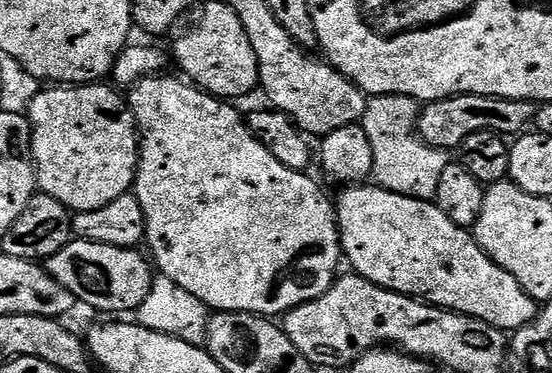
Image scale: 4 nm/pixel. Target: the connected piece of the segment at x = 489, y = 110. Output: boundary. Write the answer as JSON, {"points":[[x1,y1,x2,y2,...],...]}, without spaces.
{"points":[[484,95,449,97,443,101,431,101,419,112,418,134,434,149,461,150,464,139,477,133,521,135,534,124,536,105,533,101,513,101]]}

